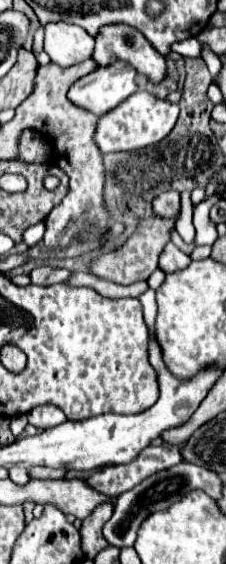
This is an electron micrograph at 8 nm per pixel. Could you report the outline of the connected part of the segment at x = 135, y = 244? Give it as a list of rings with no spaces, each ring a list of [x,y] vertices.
[[[163,217],[141,219],[139,225],[137,225],[137,231],[115,251],[95,257],[89,263],[89,271],[97,277],[109,279],[109,281],[119,283],[119,285],[131,285],[135,281],[145,281],[157,269],[159,253],[171,241],[171,231],[175,229],[175,221],[177,221],[177,217],[173,217],[173,219],[163,219]]]

